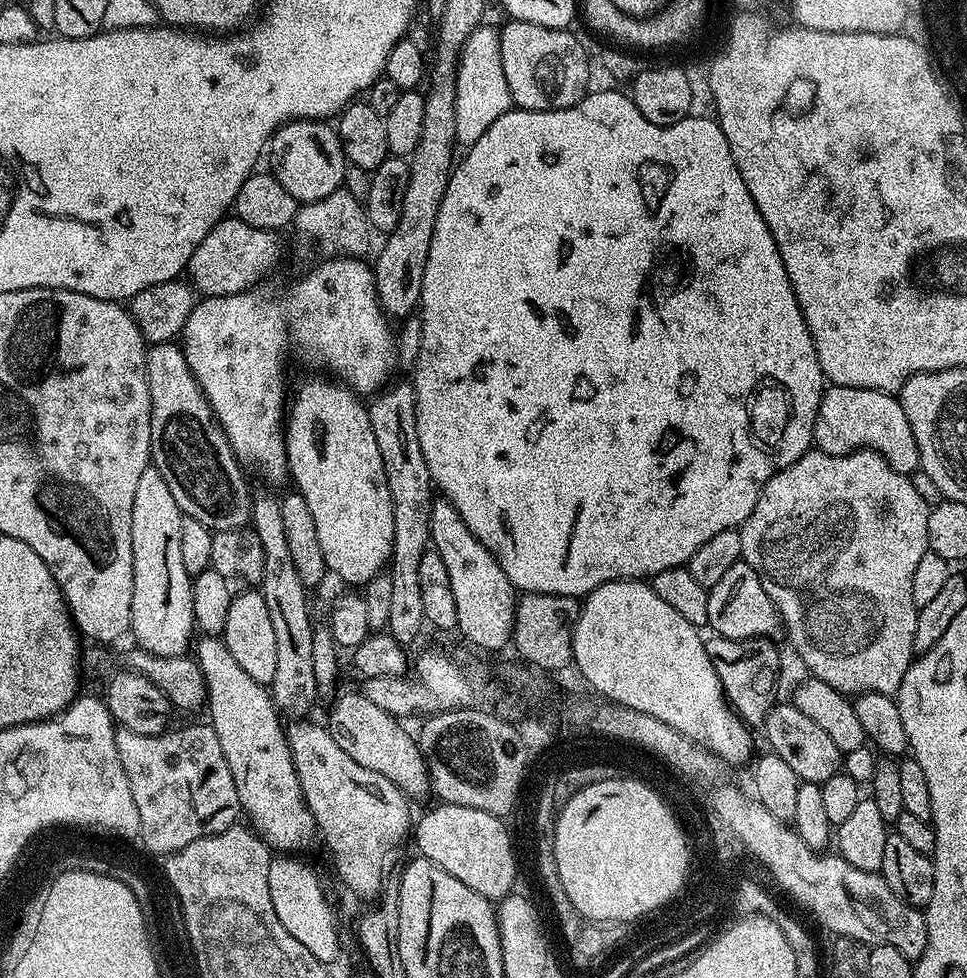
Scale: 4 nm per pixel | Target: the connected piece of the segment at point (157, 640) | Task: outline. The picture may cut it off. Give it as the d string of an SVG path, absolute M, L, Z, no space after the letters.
M149 466L142 470L142 475L138 477L138 486L134 490L134 510L132 511L132 549L134 550L134 602L132 603L132 627L131 635L136 635L135 643L141 648L145 648L150 654L155 656L182 656L189 651L193 643L194 629L194 602L192 601L192 577L186 574L186 565L182 562L182 513L178 502L174 502L174 494L170 494L170 486L166 486L166 478L155 466Z

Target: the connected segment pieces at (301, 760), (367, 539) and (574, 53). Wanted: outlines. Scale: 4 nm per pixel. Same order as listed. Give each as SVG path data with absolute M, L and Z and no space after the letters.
M296 718L287 725L286 731L288 733L288 745L290 746L290 754L292 755L292 761L294 762L294 770L298 774L298 782L302 786L302 794L304 795L304 801L306 806L310 810L310 814L314 814L314 822L318 829L319 839L324 840L324 844L328 847L328 852L332 855L332 864L336 867L336 872L340 875L340 880L348 888L353 888L360 896L372 896L380 887L384 884L384 863L388 860L388 855L399 846L404 840L404 835L409 835L410 829L414 824L414 815L408 809L410 800L405 796L402 789L394 784L388 777L383 777L382 774L374 773L373 770L368 770L363 766L358 766L357 762L354 762L353 758L350 758L341 746L338 746L337 742L334 742L334 738L331 736L329 730L323 723L315 724L314 721L308 720L312 718Z
M316 376L313 380L304 380L297 386L293 396L291 393L284 426L288 470L291 483L296 483L293 484L295 491L306 498L306 503L310 505L310 514L314 514L318 543L322 546L322 558L328 572L345 580L348 583L345 585L363 586L370 578L381 575L392 559L394 506L390 498L390 486L386 486L382 454L378 454L374 430L370 430L365 401L360 401L363 399L347 384L332 378L327 379Z
M512 20L505 23L499 29L500 33L500 49L502 50L502 70L506 73L506 86L510 86L510 94L515 107L525 108L531 112L549 112L550 110L558 110L559 108L569 108L578 103L581 98L588 95L588 83L590 82L590 54L584 50L584 44L575 36L575 31L565 30L563 28L547 28L546 26L538 26L530 22L522 22L521 20Z

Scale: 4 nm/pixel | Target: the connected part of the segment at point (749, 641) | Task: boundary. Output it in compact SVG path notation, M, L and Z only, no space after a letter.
M709 635L704 641L706 654L714 662L714 670L722 682L724 697L737 716L749 726L763 725L768 711L778 703L776 691L780 688L780 652L767 636L758 638L726 638Z

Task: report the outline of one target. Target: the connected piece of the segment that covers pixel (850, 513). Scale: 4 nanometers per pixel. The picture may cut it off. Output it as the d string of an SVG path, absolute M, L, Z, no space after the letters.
M862 448L859 452L851 452L845 456L810 450L802 454L798 462L786 466L766 482L750 518L746 518L746 522L738 529L742 538L742 559L760 575L762 587L766 589L766 594L770 594L770 602L774 602L778 610L783 631L788 631L788 640L792 643L793 650L800 655L801 662L812 671L809 673L815 679L826 682L834 686L834 690L845 694L877 692L892 696L900 689L902 678L914 659L917 614L913 589L914 569L918 567L922 554L929 552L926 534L929 511L930 505L922 498L922 494L918 494L918 490L914 490L911 479L898 474L898 470L894 470L894 466L890 466L890 462L886 462L884 456L879 456L870 448Z

